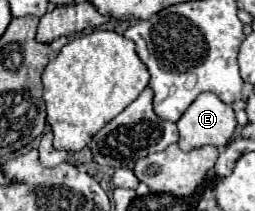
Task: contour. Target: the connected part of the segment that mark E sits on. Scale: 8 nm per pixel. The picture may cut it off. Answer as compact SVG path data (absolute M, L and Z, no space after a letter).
M203 92L195 98L195 102L185 110L185 114L179 118L177 122L177 128L179 128L179 148L189 152L189 150L195 150L195 148L201 148L201 146L217 146L217 148L225 148L229 144L229 140L233 138L233 132L235 132L235 114L233 114L233 108L225 102L221 102L213 92Z

